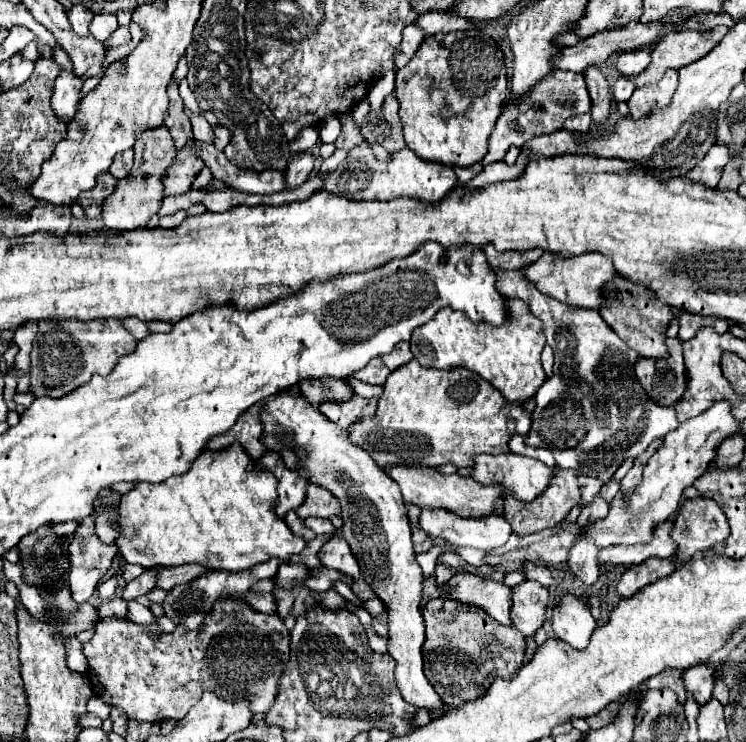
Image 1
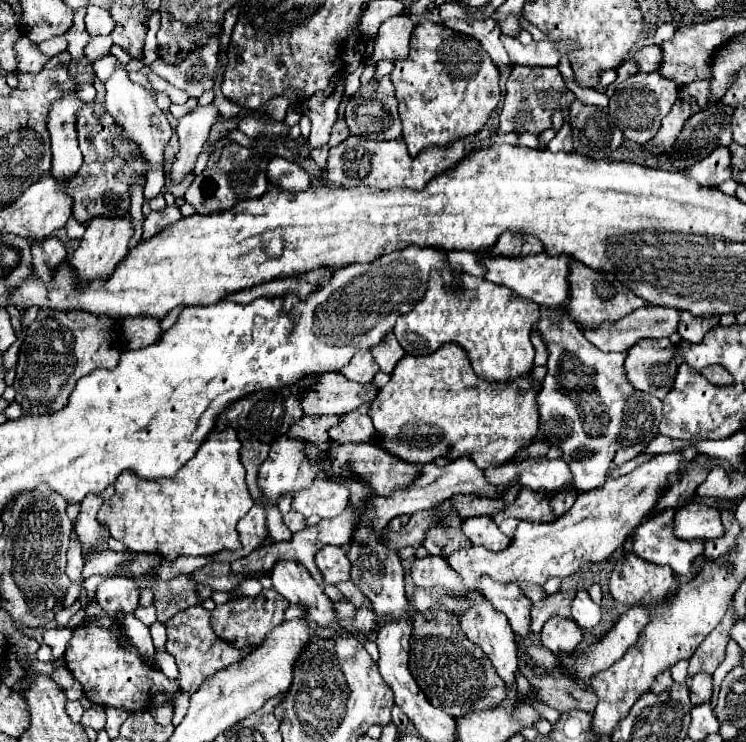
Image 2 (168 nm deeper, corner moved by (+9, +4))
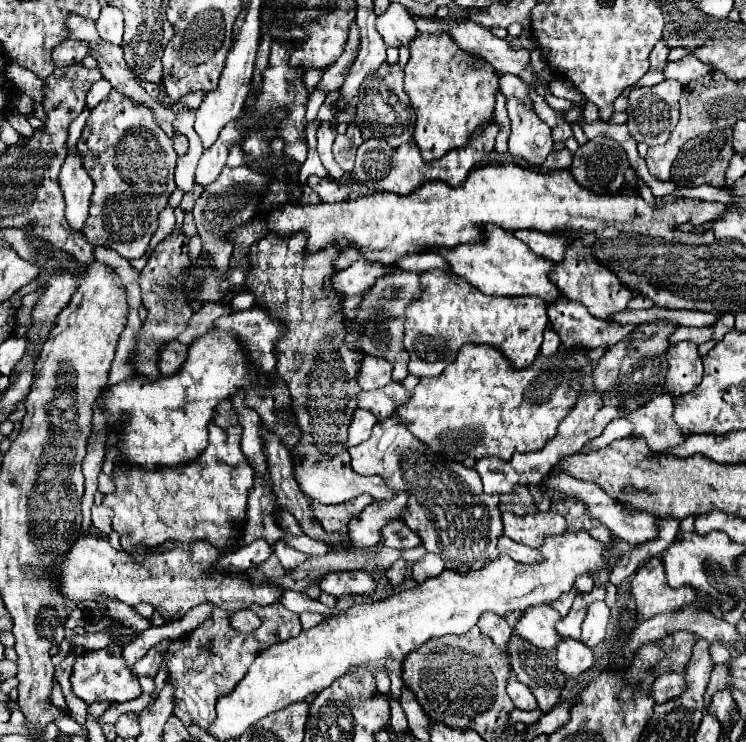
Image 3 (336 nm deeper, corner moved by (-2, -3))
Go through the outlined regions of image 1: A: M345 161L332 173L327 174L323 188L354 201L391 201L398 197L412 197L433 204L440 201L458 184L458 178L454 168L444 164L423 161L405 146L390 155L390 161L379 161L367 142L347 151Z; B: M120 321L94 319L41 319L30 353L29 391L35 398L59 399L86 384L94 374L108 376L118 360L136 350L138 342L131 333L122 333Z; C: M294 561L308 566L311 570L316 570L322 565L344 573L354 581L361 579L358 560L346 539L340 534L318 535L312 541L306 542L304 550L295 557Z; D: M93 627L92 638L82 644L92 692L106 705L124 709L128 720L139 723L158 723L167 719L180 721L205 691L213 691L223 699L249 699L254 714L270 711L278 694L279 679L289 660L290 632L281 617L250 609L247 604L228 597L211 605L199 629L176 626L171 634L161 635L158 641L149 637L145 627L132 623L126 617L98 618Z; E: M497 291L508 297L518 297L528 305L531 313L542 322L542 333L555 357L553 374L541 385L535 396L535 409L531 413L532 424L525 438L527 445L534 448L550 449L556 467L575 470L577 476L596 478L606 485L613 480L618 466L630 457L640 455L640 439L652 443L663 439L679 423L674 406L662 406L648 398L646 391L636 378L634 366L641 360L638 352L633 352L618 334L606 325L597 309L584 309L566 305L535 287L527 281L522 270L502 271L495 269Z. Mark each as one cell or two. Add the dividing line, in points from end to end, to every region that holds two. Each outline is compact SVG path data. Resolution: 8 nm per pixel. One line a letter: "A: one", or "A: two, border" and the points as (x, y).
A: one
B: one
C: two, border (331, 536), (317, 553), (321, 564)
D: one
E: one

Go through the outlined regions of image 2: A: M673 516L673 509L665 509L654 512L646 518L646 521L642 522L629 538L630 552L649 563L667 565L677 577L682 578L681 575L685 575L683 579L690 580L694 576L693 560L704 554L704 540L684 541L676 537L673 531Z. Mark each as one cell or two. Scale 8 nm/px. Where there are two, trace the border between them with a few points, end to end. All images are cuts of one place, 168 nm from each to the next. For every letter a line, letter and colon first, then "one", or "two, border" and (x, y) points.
A: one

